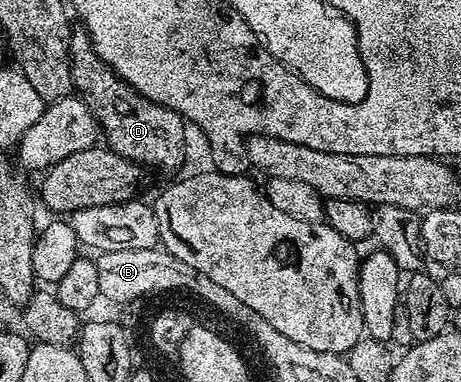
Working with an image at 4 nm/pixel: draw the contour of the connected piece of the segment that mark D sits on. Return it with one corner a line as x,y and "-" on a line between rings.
75,30
71,34
71,83
74,91
89,106
101,129
102,139
111,151
129,158
144,169
156,168
159,172
171,172
184,167
185,121
182,116
139,95
139,91
125,82
97,54
86,31

